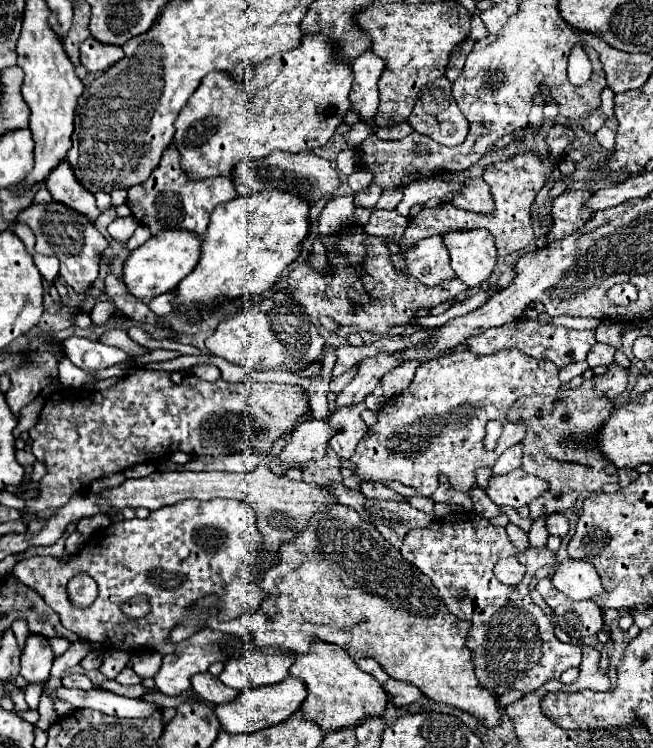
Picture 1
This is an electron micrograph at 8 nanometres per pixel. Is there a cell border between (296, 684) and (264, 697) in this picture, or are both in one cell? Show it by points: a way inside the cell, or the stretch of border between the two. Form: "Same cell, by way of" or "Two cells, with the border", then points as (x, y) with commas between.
Same cell, by way of (281, 697)

